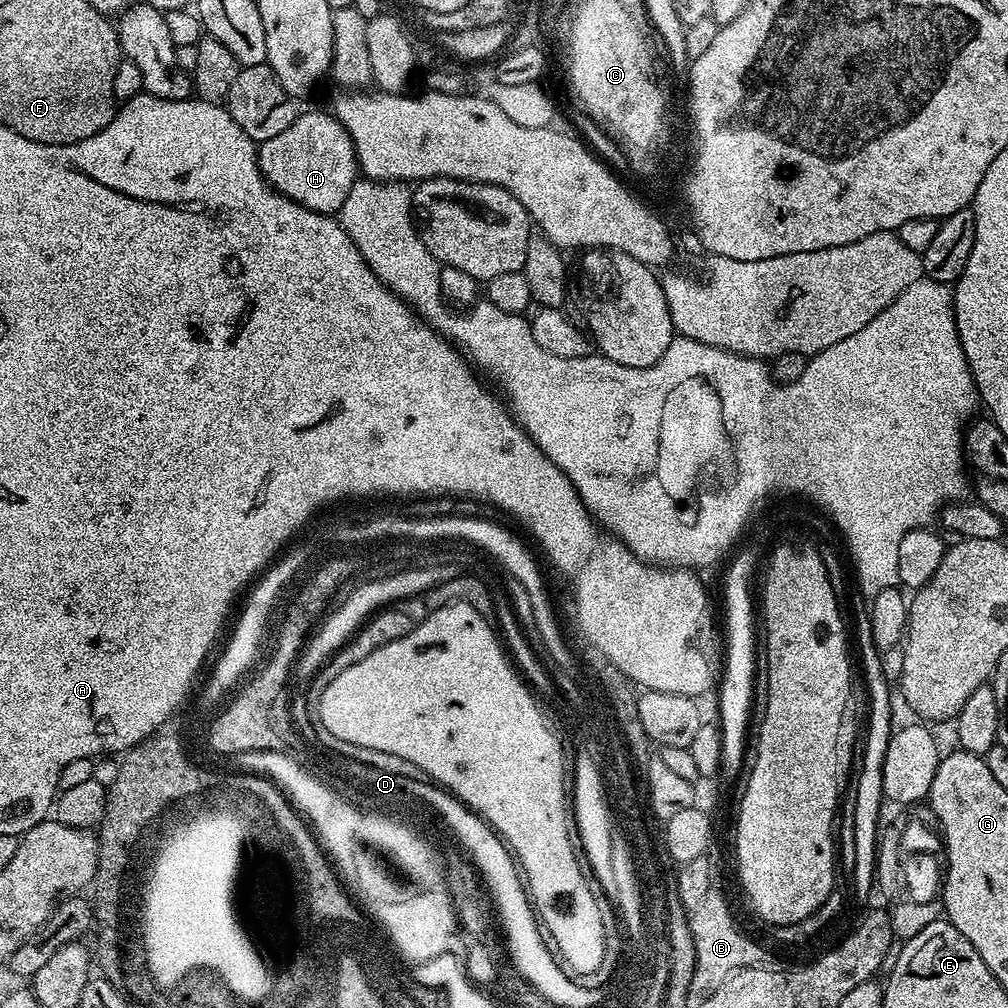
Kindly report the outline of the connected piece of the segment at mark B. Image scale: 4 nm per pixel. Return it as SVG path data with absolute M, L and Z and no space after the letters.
M719 890L708 892L702 902L698 902L691 909L688 925L690 934L694 938L694 978L689 982L688 998L700 996L706 999L710 990L718 990L722 986L722 978L730 978L734 973L741 972L744 968L765 968L769 965L768 956L760 948L753 944L747 944L736 928L732 927L732 921L736 918L733 910L728 909L728 900Z

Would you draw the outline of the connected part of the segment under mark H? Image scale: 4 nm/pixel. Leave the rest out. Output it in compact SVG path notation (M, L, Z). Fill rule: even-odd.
M301 111L297 115L294 122L290 122L290 126L286 126L286 130L282 130L282 134L274 134L274 138L259 141L256 149L256 161L260 167L260 172L264 176L265 182L276 192L281 192L286 198L290 198L294 202L298 202L302 206L306 206L312 212L323 212L325 214L339 213L342 202L346 202L346 194L350 194L350 190L358 183L358 165L356 162L356 148L352 144L350 134L344 129L344 124L338 122L335 115L331 111L325 112L304 112Z

